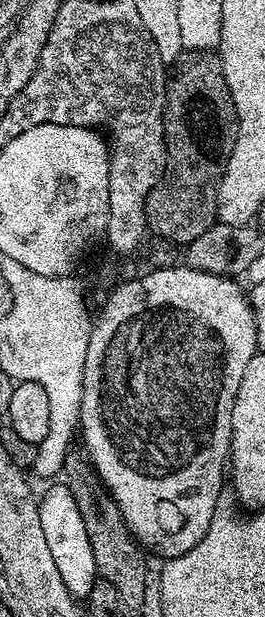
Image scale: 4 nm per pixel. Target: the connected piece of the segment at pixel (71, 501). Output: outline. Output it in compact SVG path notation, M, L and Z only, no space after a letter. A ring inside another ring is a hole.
M58 482L50 485L55 487L48 488L38 499L40 529L44 529L44 541L52 552L52 561L56 561L56 570L60 572L68 593L75 600L82 601L90 596L99 578L98 566L96 557L92 557L88 529L84 529L84 517L80 517L80 505L76 505L76 497L72 497L69 486L65 482Z

